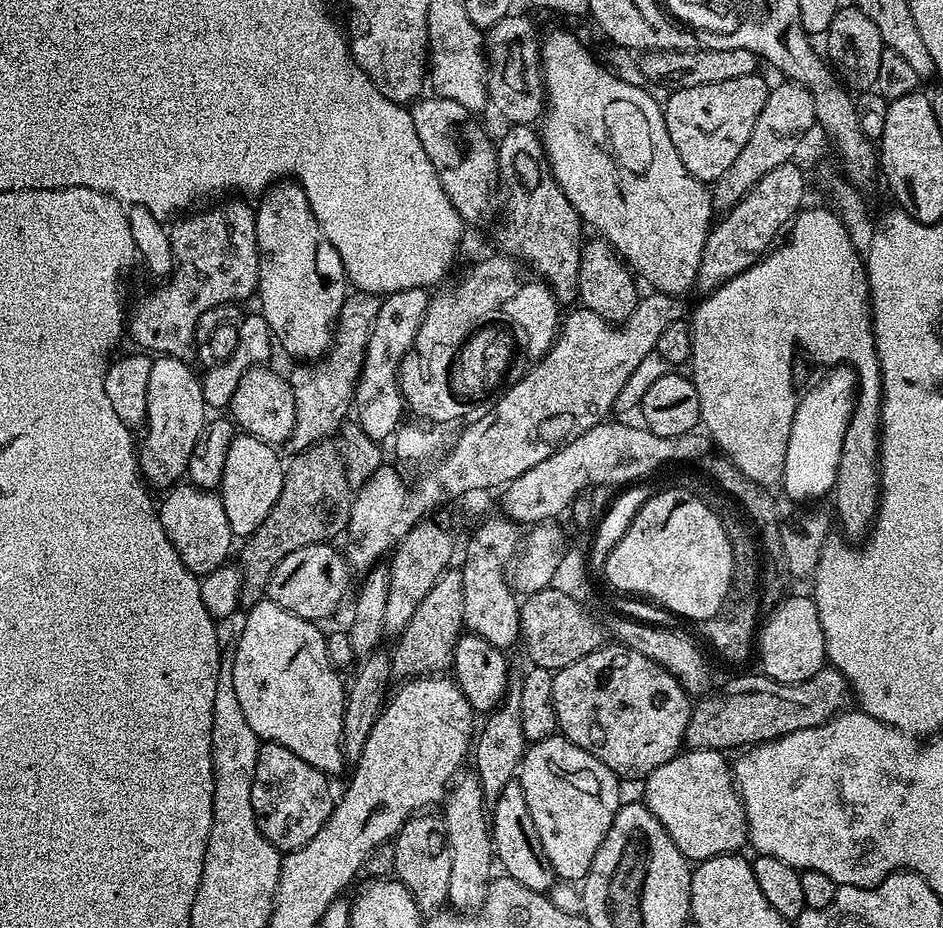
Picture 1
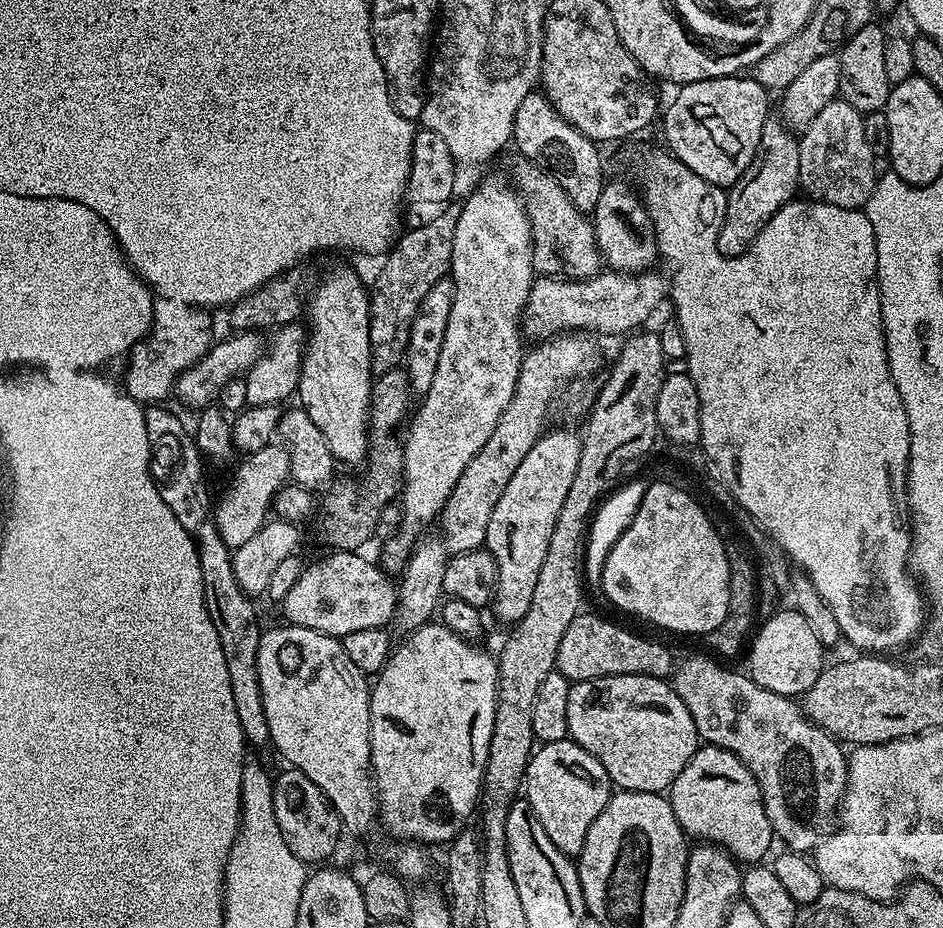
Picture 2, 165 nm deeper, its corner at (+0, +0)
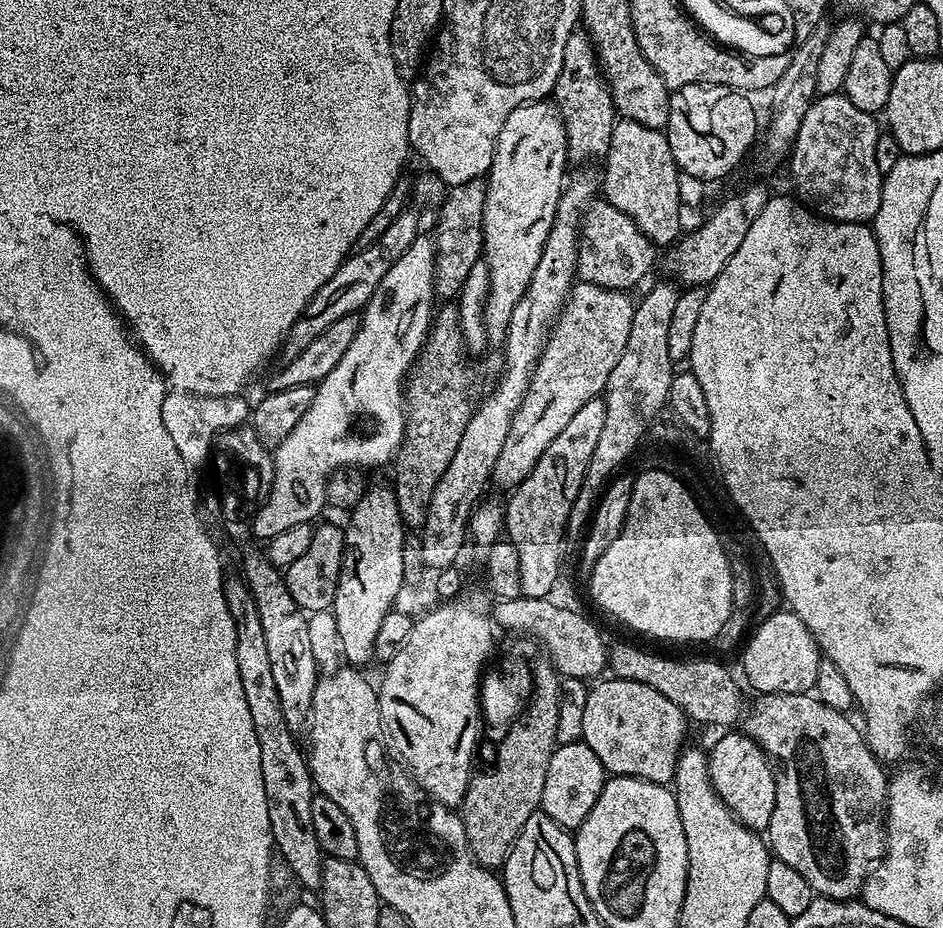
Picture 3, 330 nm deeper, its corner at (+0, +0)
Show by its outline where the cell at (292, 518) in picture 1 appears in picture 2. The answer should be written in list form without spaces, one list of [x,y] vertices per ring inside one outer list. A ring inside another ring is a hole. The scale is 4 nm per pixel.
[[[403,367],[390,370],[386,374],[376,376],[372,382],[372,406],[370,409],[370,465],[372,464],[372,473],[368,476],[368,488],[364,484],[359,484],[356,480],[337,479],[331,485],[330,490],[323,493],[324,501],[319,501],[318,515],[324,519],[324,536],[333,545],[336,550],[360,550],[368,539],[373,539],[376,531],[376,522],[379,518],[379,512],[390,502],[397,499],[398,493],[402,488],[404,479],[404,442],[401,433],[396,431],[405,423],[409,415],[408,396],[410,397],[410,381],[407,371]]]

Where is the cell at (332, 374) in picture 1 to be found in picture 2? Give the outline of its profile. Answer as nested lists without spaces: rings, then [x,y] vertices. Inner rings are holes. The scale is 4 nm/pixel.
[[[448,206],[434,222],[408,228],[405,236],[403,233],[383,257],[384,265],[376,281],[370,284],[370,342],[372,370],[376,376],[401,367],[420,303],[439,280],[449,275],[454,250],[454,226],[459,213],[459,207]]]

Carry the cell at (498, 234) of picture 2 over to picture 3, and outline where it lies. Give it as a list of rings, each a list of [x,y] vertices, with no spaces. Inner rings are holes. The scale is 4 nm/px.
[[[547,99],[534,100],[510,113],[494,146],[494,158],[486,177],[486,206],[482,214],[482,259],[489,266],[484,326],[489,341],[503,341],[510,326],[510,314],[514,314],[514,306],[518,306],[526,294],[526,286],[530,286],[530,278],[534,278],[534,266],[538,266],[542,246],[546,246],[546,238],[554,226],[554,214],[558,210],[569,168],[564,119],[555,103]]]

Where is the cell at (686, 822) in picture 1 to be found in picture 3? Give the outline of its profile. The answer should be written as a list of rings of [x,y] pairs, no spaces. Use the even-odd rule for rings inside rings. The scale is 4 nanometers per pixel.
[[[728,730],[713,748],[707,749],[708,773],[710,782],[716,793],[722,798],[722,802],[728,809],[753,832],[763,833],[770,822],[770,814],[774,814],[774,794],[776,793],[776,776],[772,773],[772,765],[768,755],[742,730]]]

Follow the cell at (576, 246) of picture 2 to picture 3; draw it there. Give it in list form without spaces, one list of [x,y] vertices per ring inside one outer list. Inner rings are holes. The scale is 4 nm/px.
[[[597,198],[592,201],[583,221],[582,221],[582,239],[580,249],[578,250],[578,262],[576,263],[577,277],[585,284],[597,284],[603,288],[619,288],[621,290],[632,290],[635,284],[640,284],[652,272],[652,267],[656,264],[657,245],[650,242],[650,238],[646,238],[646,234],[642,234],[642,230],[638,230],[638,226],[634,226],[634,222],[630,218],[626,218],[626,214],[622,214],[622,210],[618,210],[618,206],[610,206],[607,200]]]

